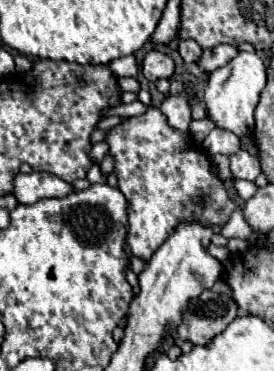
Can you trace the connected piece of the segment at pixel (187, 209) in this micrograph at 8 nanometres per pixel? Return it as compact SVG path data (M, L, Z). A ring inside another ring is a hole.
M154 106L106 132L118 188L128 200L130 226L126 240L132 256L150 260L172 236L172 230L176 230L180 222L188 222L188 218L200 218L204 226L224 226L238 208L238 204L228 198L224 182L216 176L210 154L200 146L190 148L190 142L192 136L182 130L172 130L160 108ZM196 198L200 198L204 206L196 206Z

